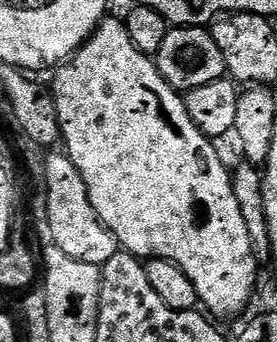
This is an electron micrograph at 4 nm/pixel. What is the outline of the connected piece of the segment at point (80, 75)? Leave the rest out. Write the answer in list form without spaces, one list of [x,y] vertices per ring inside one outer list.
[[[112,19],[103,20],[96,33],[55,69],[56,81],[50,84],[50,91],[56,100],[63,143],[68,143],[66,154],[82,174],[98,218],[116,235],[123,251],[141,258],[173,260],[194,282],[200,304],[213,317],[236,316],[256,292],[260,264],[234,194],[233,173],[224,165],[215,143],[194,126],[183,95],[162,78],[155,59],[130,42],[127,23]]]

